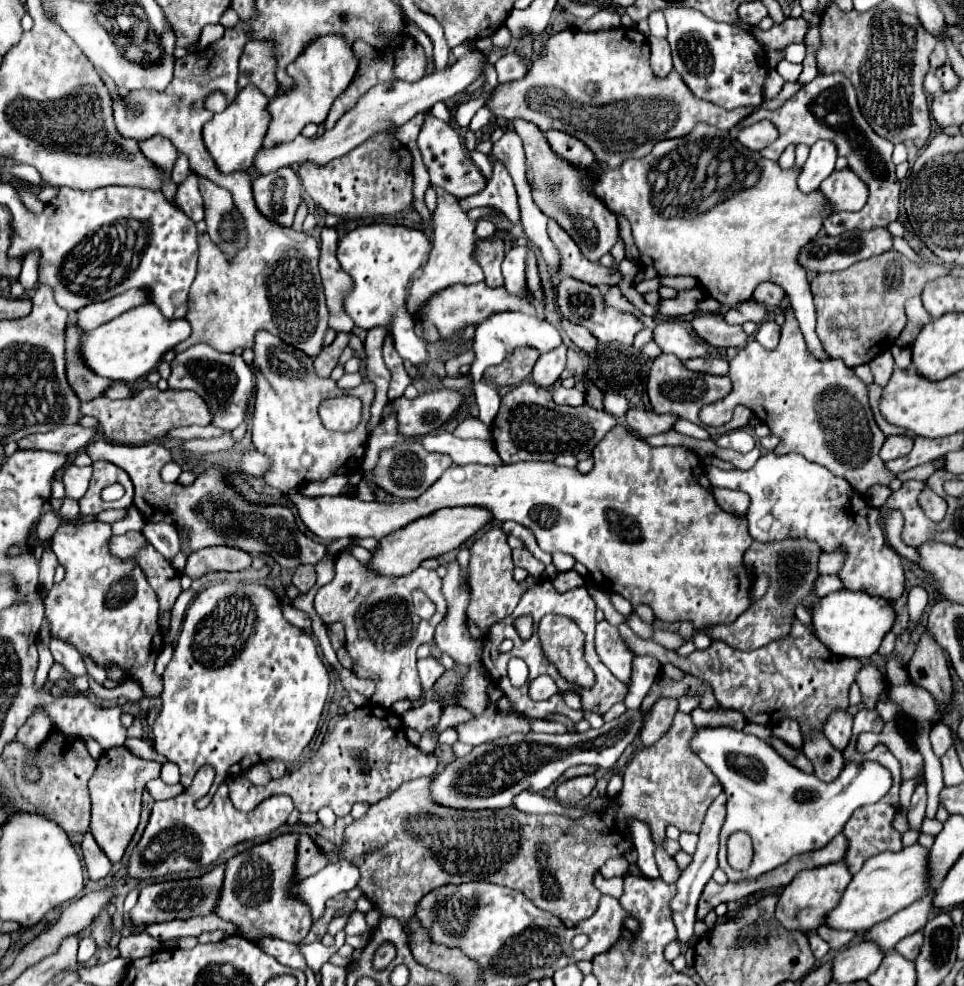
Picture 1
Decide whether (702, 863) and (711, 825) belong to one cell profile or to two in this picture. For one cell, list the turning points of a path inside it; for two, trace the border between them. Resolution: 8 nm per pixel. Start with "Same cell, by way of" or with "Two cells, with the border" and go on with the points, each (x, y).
Same cell, by way of (704, 844)

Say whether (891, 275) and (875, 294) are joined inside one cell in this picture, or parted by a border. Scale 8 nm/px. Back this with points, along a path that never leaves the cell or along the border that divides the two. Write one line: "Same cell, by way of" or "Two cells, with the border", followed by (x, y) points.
Same cell, by way of (884, 288)

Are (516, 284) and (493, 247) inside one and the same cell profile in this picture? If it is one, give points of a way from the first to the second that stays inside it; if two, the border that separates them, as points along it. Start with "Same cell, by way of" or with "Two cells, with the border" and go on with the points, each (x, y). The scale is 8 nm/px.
Two cells, with the border (504, 286), (502, 262), (505, 258), (508, 249)

